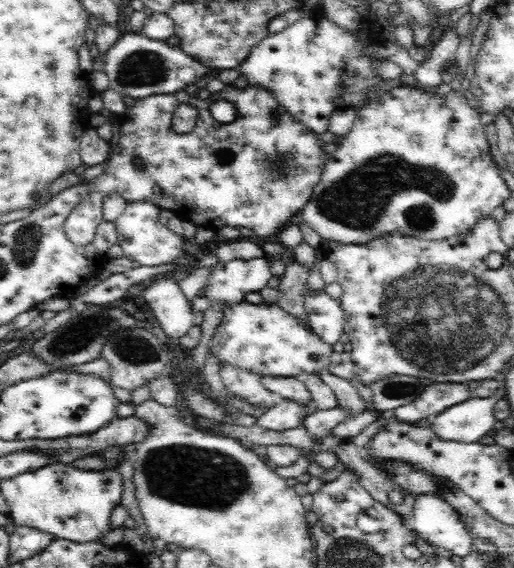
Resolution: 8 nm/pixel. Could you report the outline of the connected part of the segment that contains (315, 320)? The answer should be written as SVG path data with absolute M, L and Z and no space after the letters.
M308 289L305 292L305 300L305 312L311 331L333 349L344 328L344 313L339 302L326 297L323 291L312 294Z

